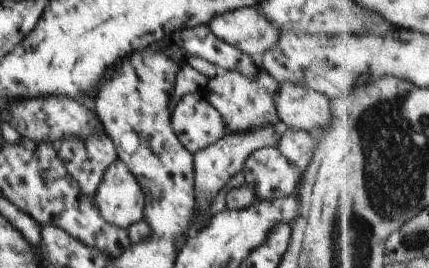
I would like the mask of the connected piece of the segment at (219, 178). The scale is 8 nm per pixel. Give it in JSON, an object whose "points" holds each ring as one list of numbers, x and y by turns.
{"points":[[282,124,274,127,258,127,246,133,227,133,218,143,208,144,206,149,193,153,195,169,195,211,194,215,205,215,205,211,212,205,220,190,225,189,234,175,242,172,246,159,258,148,276,146,283,131]]}

